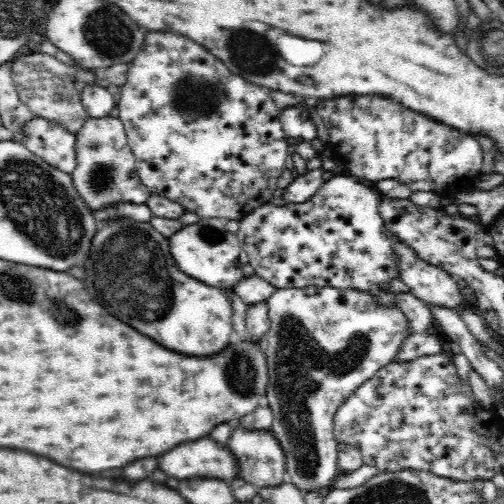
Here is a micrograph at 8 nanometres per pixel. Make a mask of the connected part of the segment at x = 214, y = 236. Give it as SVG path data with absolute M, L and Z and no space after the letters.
M202 218L196 224L188 224L184 228L180 228L180 232L172 234L168 238L170 242L170 254L174 258L176 268L180 268L180 272L184 272L186 276L192 276L194 280L200 280L212 288L218 290L230 290L232 286L236 286L238 282L244 280L238 256L242 252L242 244L238 240L238 234L226 232L222 230L220 220L206 220Z

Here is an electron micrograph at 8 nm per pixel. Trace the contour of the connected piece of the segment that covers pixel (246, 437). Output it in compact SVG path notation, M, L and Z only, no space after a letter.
M238 428L228 440L228 446L242 464L240 478L262 488L284 484L286 462L272 432L246 432Z

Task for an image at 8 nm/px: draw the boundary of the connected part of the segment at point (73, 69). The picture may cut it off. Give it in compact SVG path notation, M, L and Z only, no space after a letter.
M32 54L12 62L12 78L16 92L20 94L20 100L34 112L34 116L50 120L74 136L88 122L90 116L82 106L80 92L84 92L86 86L94 84L94 70L84 70L82 66L74 66L74 62L66 66L50 54Z

